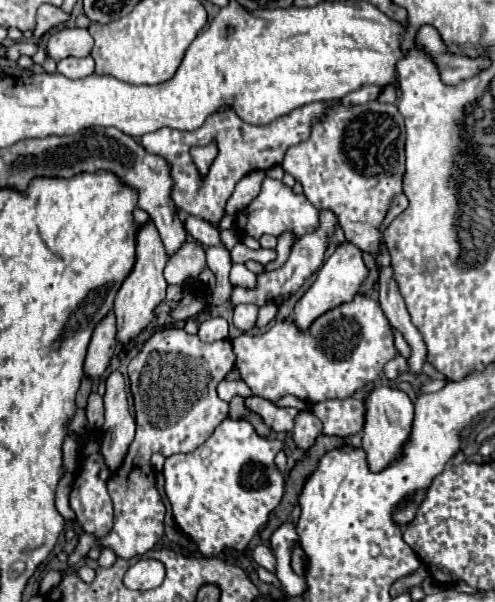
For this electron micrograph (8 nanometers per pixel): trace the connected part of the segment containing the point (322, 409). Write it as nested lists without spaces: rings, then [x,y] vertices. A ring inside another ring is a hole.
[[[342,398],[324,400],[312,406],[312,412],[320,418],[326,436],[354,436],[364,428],[366,400]]]

